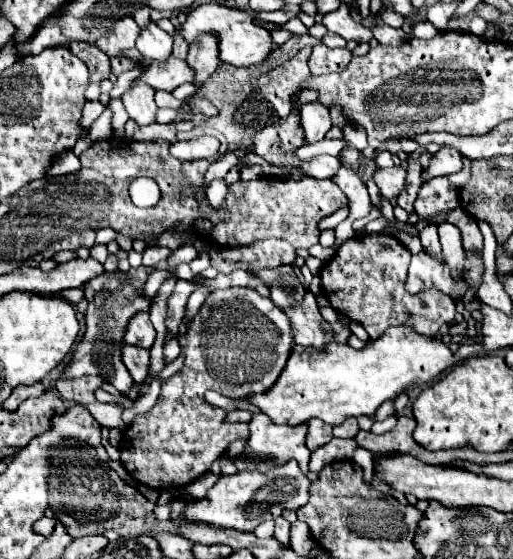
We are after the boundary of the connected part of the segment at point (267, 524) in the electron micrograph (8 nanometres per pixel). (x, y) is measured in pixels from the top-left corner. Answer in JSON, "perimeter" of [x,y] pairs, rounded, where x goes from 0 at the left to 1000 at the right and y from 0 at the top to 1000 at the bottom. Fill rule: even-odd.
{"perimeter":[[[532,930],[513,932],[505,941],[497,945],[493,953],[501,962],[515,964],[526,962],[534,955],[536,936]]]}

